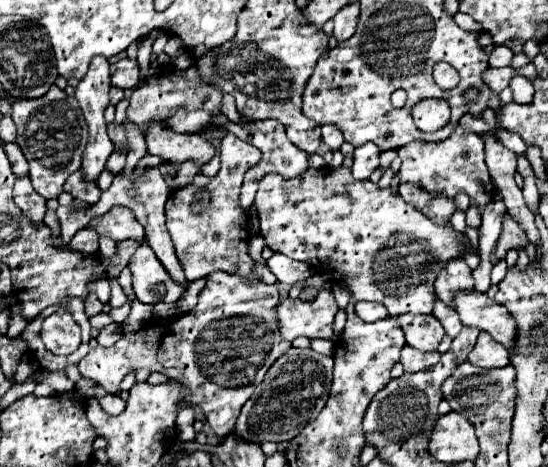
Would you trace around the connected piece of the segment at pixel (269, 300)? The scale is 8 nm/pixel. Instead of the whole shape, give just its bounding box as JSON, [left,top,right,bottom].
[79,271,291,437]

